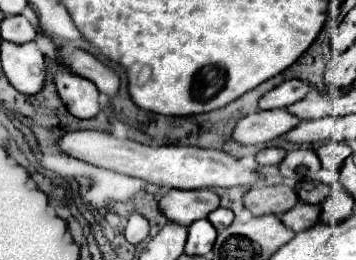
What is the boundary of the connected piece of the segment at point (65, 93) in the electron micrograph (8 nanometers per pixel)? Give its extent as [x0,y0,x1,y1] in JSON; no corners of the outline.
[54,60,100,118]

